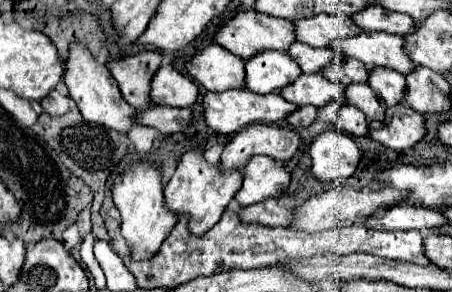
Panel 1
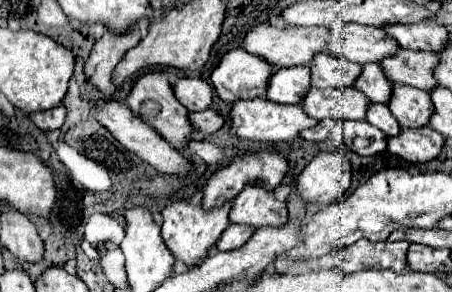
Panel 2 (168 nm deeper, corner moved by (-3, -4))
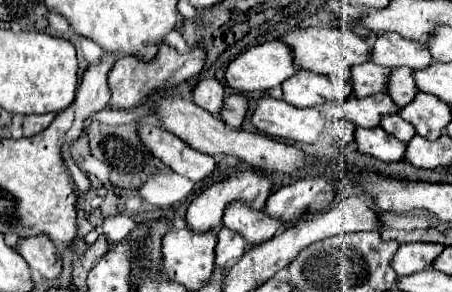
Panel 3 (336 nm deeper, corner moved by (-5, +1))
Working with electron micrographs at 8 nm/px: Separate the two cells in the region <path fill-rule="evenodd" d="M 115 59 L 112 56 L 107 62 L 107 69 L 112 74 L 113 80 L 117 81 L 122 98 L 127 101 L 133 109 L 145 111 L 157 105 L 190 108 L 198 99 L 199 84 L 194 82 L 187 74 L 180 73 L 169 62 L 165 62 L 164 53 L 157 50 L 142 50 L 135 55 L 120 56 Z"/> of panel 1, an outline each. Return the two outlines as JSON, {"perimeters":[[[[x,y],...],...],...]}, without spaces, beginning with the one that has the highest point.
{"perimeters":[[[[142,50],[135,55],[120,57],[122,59],[112,56],[107,62],[107,69],[113,80],[117,81],[122,98],[137,112],[157,106],[151,98],[151,83],[154,74],[165,63],[165,59],[162,59],[164,53]]],[[[169,62],[161,64],[151,83],[151,98],[157,105],[190,108],[198,99],[199,84]]]]}

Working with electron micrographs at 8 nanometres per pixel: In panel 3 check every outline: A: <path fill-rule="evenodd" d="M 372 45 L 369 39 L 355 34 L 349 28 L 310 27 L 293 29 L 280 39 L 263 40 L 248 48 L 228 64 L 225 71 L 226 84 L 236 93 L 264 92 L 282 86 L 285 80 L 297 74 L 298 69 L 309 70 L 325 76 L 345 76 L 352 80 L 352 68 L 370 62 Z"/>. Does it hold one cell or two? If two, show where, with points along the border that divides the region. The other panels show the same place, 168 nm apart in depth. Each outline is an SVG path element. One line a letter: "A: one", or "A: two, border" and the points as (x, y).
A: two, border (280, 38), (291, 48), (295, 63), (300, 68)

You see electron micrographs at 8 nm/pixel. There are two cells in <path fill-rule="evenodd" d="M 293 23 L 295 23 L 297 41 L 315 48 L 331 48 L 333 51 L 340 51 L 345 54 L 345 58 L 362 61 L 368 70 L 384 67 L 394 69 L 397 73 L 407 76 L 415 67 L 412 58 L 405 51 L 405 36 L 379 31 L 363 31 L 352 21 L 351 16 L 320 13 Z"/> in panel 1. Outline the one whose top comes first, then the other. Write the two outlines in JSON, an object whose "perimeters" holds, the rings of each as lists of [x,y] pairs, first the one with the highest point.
{"perimeters":[[[[320,13],[293,23],[297,41],[320,49],[330,48],[333,41],[363,33],[363,29],[352,21],[351,16],[344,14]]],[[[363,31],[354,37],[333,41],[333,51],[340,51],[345,58],[359,59],[368,70],[384,67],[407,76],[415,63],[405,51],[405,36],[379,31]]]]}

